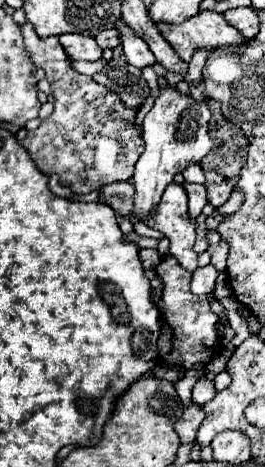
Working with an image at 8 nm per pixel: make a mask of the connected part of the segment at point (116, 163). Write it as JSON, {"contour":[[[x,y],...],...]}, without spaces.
{"contour":[[[29,22],[21,26],[21,32],[25,38],[25,48],[29,48],[33,62],[45,70],[47,80],[51,82],[53,96],[55,96],[53,114],[49,118],[45,118],[41,122],[41,126],[37,130],[29,132],[27,138],[23,140],[23,148],[27,148],[35,166],[47,176],[59,174],[61,184],[69,186],[75,194],[89,194],[89,192],[101,190],[107,184],[129,180],[133,176],[135,162],[139,160],[141,148],[143,148],[141,128],[135,122],[137,112],[133,112],[131,108],[125,108],[125,104],[121,104],[121,100],[117,100],[115,92],[109,92],[109,88],[97,84],[91,76],[83,76],[83,74],[71,70],[71,62],[65,56],[65,50],[61,48],[61,44],[57,42],[55,36],[51,36],[49,40],[41,40],[33,32],[33,26]]]}

